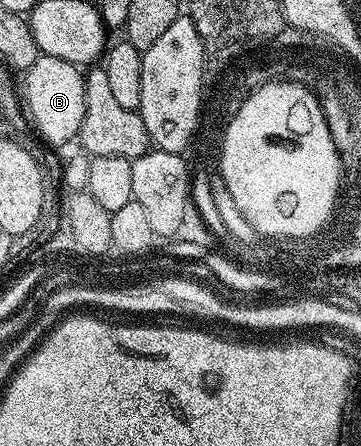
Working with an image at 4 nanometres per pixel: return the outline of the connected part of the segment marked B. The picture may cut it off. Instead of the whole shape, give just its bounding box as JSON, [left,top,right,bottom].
[23,54,85,148]

